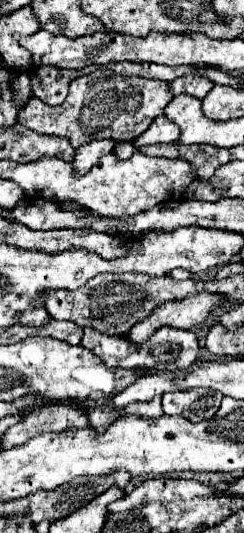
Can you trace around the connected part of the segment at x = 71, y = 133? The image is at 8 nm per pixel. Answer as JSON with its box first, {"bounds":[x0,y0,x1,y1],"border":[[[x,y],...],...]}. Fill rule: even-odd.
{"bounds":[17,75,173,149],"border":[[[91,75],[79,77],[71,83],[69,95],[63,105],[53,107],[45,105],[33,97],[17,115],[17,123],[27,129],[43,135],[67,137],[73,149],[95,141],[95,139],[113,139],[113,141],[135,141],[155,117],[163,115],[165,105],[173,99],[169,85],[153,79],[123,79],[113,75],[111,79],[95,79]]]}

